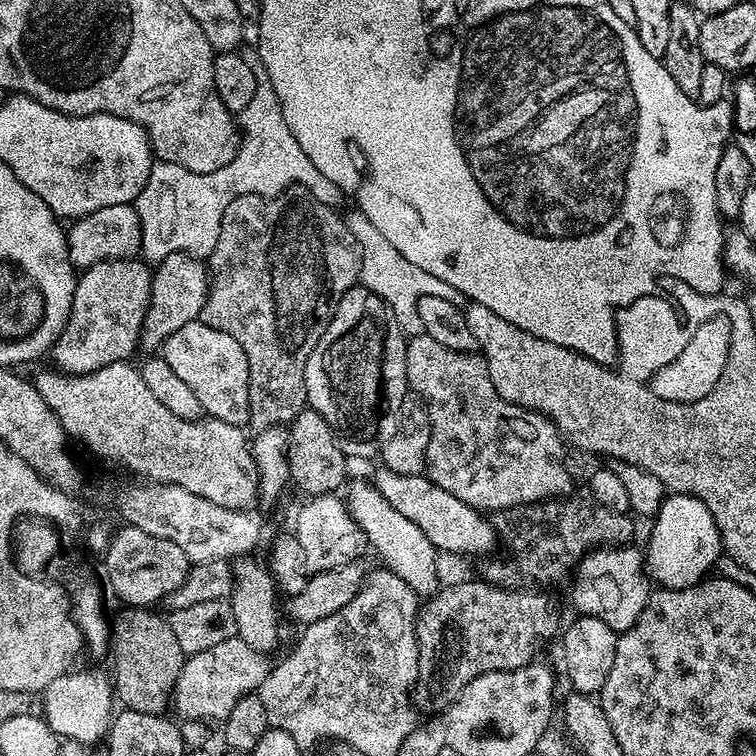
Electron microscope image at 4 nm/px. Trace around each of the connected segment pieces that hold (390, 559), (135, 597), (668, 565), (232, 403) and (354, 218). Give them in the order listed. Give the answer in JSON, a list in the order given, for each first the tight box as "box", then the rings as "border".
[{"box":[346,481,438,597],"border":[[[354,481],[348,488],[346,503],[348,513],[364,532],[369,545],[373,549],[376,547],[377,554],[384,559],[383,567],[389,572],[398,574],[398,578],[402,578],[402,582],[406,582],[406,586],[411,592],[416,593],[417,597],[432,596],[438,588],[438,583],[436,584],[438,550],[430,542],[430,538],[426,538],[426,534],[422,534],[422,530],[418,530],[418,526],[414,526],[410,518],[398,514],[398,510],[394,510],[394,506],[390,506],[390,502],[386,502],[386,498],[378,494],[375,483]]]},{"box":[102,526,190,606],"border":[[[120,526],[120,529],[117,527],[113,531],[102,560],[108,567],[108,580],[113,590],[128,606],[156,606],[156,603],[160,604],[172,591],[182,586],[189,576],[190,561],[182,546],[131,526]]]},{"box":[646,494,722,588],"border":[[[679,494],[665,495],[660,512],[651,521],[652,537],[648,540],[648,552],[646,548],[646,568],[654,577],[660,588],[689,588],[692,584],[699,584],[704,572],[719,556],[722,556],[720,543],[720,531],[710,514],[710,510],[702,501],[693,496],[681,496]]]},{"box":[162,322,248,426],"border":[[[193,322],[170,334],[170,338],[164,343],[162,355],[166,362],[170,362],[174,374],[178,374],[178,378],[182,378],[182,382],[186,382],[190,390],[194,390],[198,402],[202,402],[205,413],[211,419],[237,426],[248,424],[248,363],[246,354],[242,354],[242,346],[238,346],[238,342],[230,338],[230,334],[222,334],[222,330]]]},{"box":[346,210,465,337],"border":[[[359,210],[347,213],[346,219],[350,234],[354,234],[360,247],[359,283],[388,303],[388,309],[394,314],[401,332],[409,337],[423,333],[424,327],[418,314],[418,306],[422,298],[429,296],[430,298],[446,298],[446,302],[451,304],[463,305],[465,303],[465,296],[458,290],[454,290],[450,282],[442,282],[442,278],[434,278],[434,274],[422,270],[422,266],[414,266],[414,262],[402,258],[402,254],[398,254],[398,250],[394,250],[394,246],[390,246],[390,242],[386,242],[382,234],[378,234],[378,226],[374,226],[374,222],[370,222],[370,218],[363,216]]]}]

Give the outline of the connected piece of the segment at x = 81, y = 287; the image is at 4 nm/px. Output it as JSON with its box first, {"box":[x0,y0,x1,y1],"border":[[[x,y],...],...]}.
{"box":[50,258,153,376],"border":[[[125,258],[122,260],[97,260],[89,268],[79,273],[76,289],[72,295],[72,309],[68,312],[68,321],[58,339],[53,342],[50,357],[55,371],[66,376],[85,376],[119,360],[127,361],[128,355],[137,351],[140,343],[142,322],[150,302],[153,269],[143,259]]]}

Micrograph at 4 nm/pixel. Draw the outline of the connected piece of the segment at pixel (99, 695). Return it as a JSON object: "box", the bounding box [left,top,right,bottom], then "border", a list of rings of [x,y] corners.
{"box":[42,670,114,741],"border":[[[69,670],[64,675],[54,678],[50,686],[45,688],[44,711],[42,718],[64,740],[103,741],[108,734],[108,726],[114,715],[114,689],[112,681],[100,672],[76,672]]]}

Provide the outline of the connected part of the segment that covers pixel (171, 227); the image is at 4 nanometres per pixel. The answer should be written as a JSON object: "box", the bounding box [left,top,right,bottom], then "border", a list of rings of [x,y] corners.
{"box":[134,55,342,262],"border":[[[259,55],[248,56],[250,66],[254,70],[256,89],[254,98],[246,105],[246,110],[238,114],[238,132],[240,147],[236,149],[234,158],[230,163],[213,172],[191,172],[181,164],[166,164],[163,162],[153,163],[152,172],[134,201],[136,213],[140,215],[141,221],[152,220],[152,232],[156,236],[145,235],[142,240],[142,256],[145,261],[159,262],[165,260],[175,252],[187,252],[189,256],[206,258],[214,250],[214,242],[218,242],[218,230],[222,226],[222,214],[234,198],[242,194],[258,194],[259,196],[277,196],[279,192],[285,192],[287,188],[299,186],[308,189],[318,198],[318,202],[339,205],[342,193],[306,154],[302,154],[302,146],[290,134],[290,126],[286,126],[286,118],[282,118],[282,106],[278,102],[278,94],[274,94],[274,86],[270,86],[270,74],[260,64]]]}

